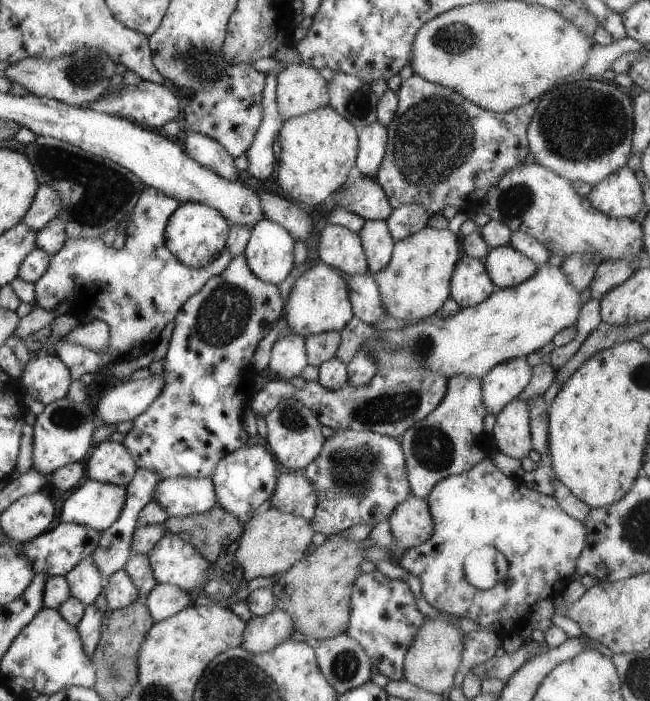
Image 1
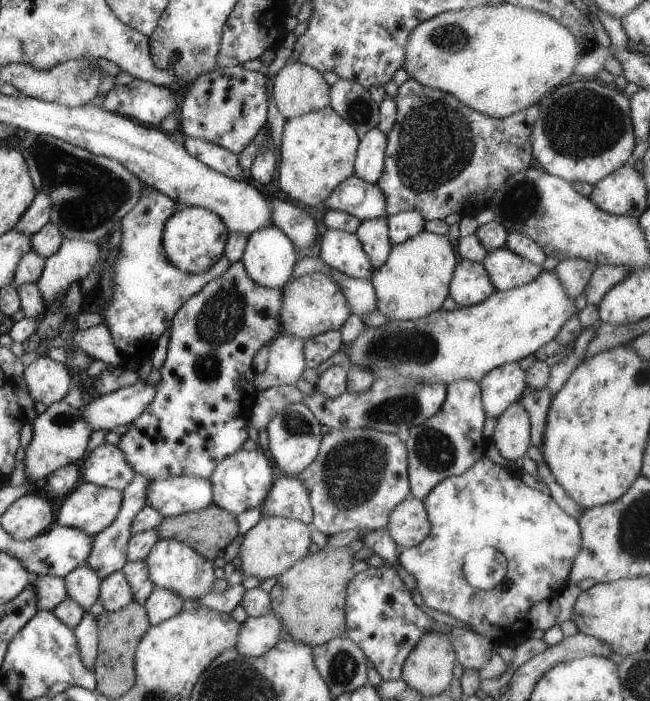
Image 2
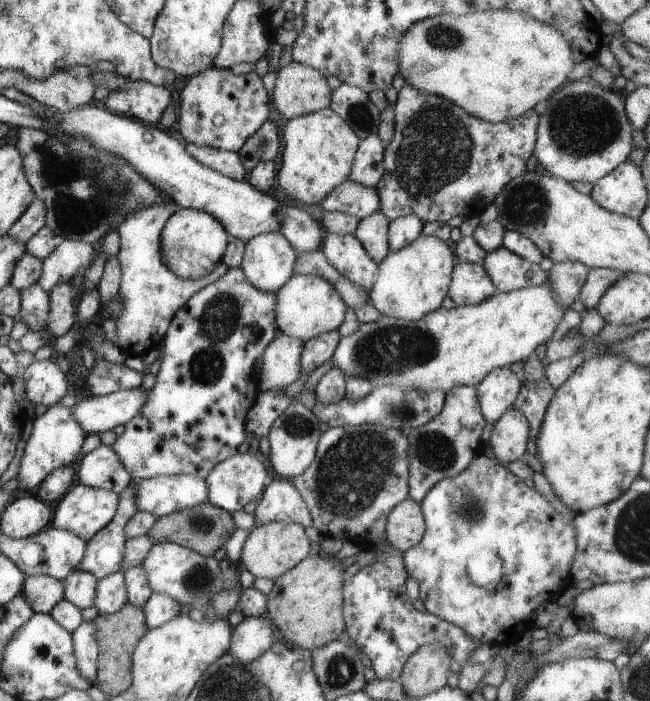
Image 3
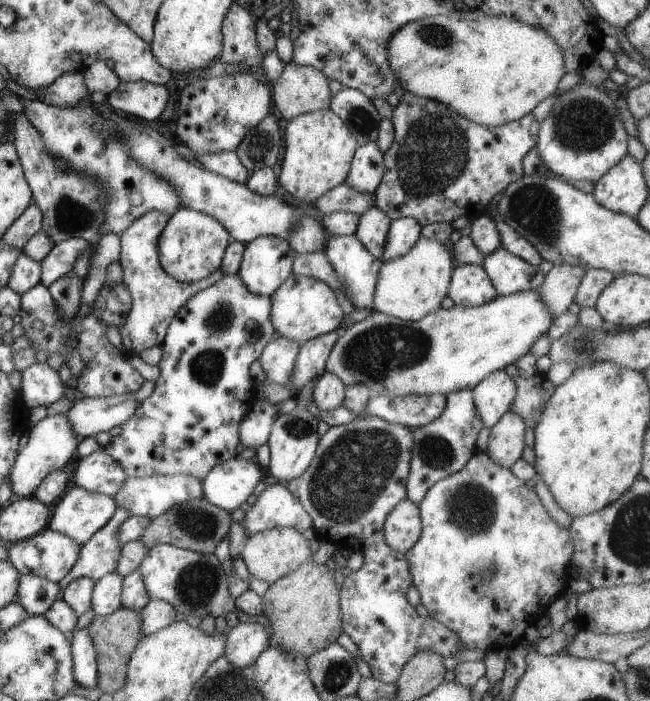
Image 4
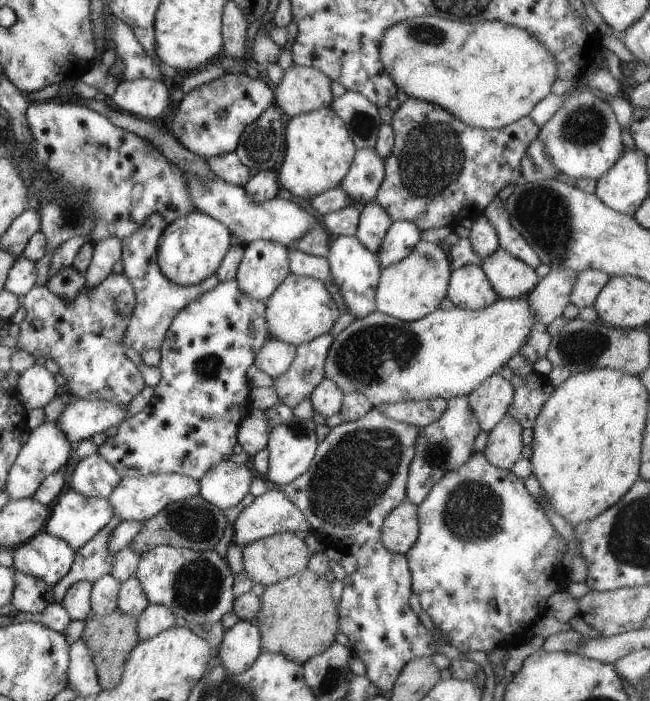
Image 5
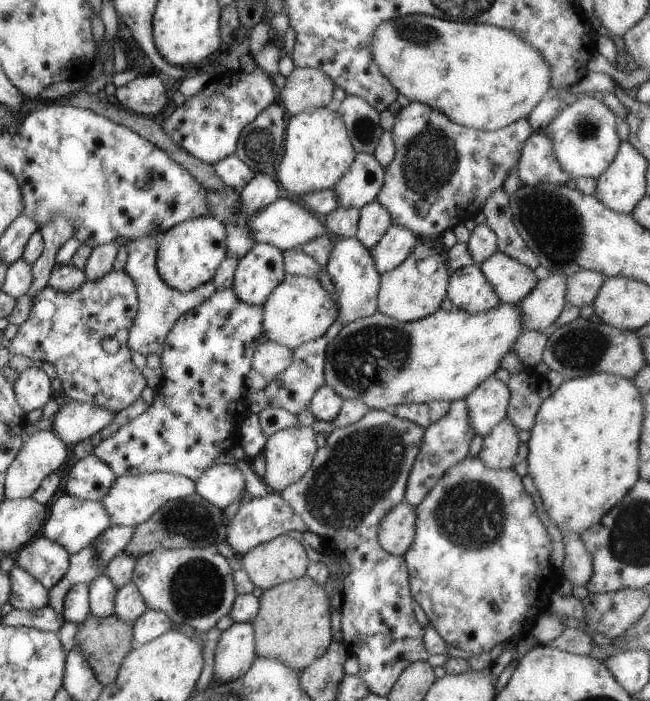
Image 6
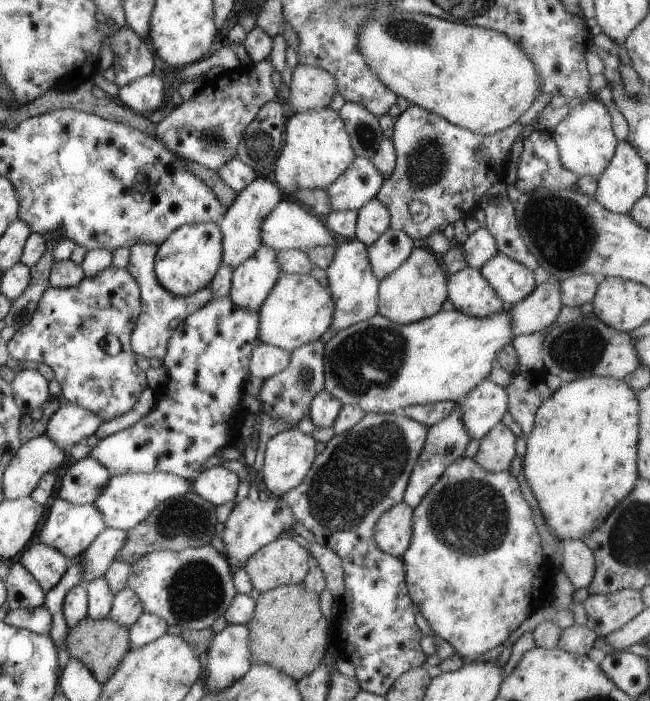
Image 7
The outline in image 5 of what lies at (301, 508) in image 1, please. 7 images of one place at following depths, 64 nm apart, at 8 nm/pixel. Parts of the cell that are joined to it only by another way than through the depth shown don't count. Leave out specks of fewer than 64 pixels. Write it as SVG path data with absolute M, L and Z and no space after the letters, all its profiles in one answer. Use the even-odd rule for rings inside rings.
M269 485L266 493L256 497L249 506L244 507L232 525L231 542L242 548L255 540L265 539L276 533L293 532L305 535L311 531L310 523L306 520L303 512L283 493L282 488L272 485Z

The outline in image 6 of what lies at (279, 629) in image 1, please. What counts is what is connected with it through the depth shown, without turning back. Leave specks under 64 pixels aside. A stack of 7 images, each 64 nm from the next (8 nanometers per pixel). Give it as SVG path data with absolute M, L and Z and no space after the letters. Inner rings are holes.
M233 623L222 631L215 649L213 676L225 683L244 676L257 657L252 623Z

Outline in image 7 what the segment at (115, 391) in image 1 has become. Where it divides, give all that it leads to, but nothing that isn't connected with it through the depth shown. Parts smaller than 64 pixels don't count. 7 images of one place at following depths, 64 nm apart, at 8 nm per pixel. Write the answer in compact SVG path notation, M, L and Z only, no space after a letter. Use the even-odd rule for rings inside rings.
M68 401L50 415L44 434L64 451L94 434L106 422L101 418Z

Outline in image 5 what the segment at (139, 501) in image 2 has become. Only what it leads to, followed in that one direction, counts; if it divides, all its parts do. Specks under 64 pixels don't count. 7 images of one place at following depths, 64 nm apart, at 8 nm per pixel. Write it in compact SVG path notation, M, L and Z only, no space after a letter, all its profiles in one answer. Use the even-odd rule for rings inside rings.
M114 515L97 535L75 552L70 570L53 586L56 603L61 604L70 585L78 581L93 583L111 571L115 554L109 549L109 534L120 521L119 516Z

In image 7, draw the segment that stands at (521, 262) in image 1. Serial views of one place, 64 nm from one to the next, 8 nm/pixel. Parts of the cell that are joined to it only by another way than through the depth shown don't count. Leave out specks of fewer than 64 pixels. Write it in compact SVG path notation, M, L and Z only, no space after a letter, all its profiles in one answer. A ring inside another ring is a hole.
M502 253L493 256L479 269L506 306L520 302L537 287L533 270Z

